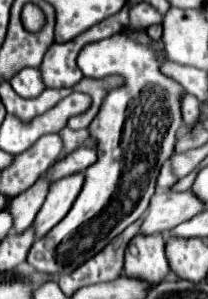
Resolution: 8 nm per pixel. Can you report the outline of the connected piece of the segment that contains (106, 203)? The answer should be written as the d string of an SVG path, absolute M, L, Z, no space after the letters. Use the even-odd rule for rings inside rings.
M118 33L90 43L80 51L78 67L86 77L118 73L126 77L126 85L108 93L96 119L90 123L90 133L98 141L98 161L84 173L84 187L70 213L46 237L34 241L30 247L28 263L38 273L56 277L72 273L148 209L158 171L174 153L176 133L182 127L180 95L184 93L176 81L160 73L156 49L162 47L156 45L150 49L136 45L126 39L126 35Z

